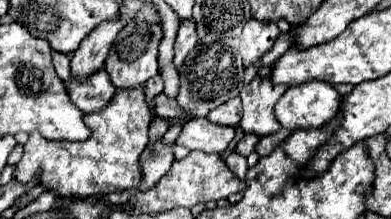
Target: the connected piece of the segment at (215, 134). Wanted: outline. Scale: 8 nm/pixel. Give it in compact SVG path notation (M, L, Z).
M204 117L192 119L182 127L182 133L176 139L176 145L186 149L198 149L204 153L222 153L228 149L230 141L234 139L232 127L216 125Z

